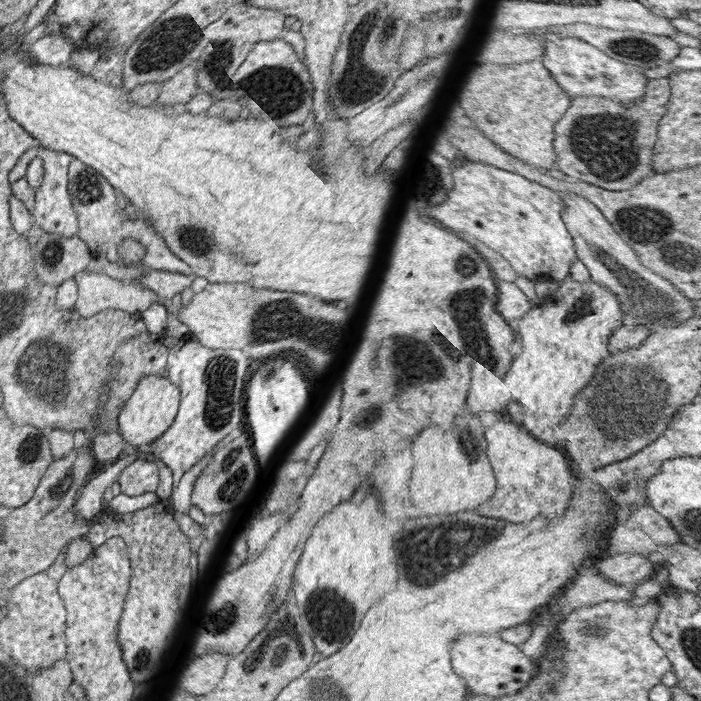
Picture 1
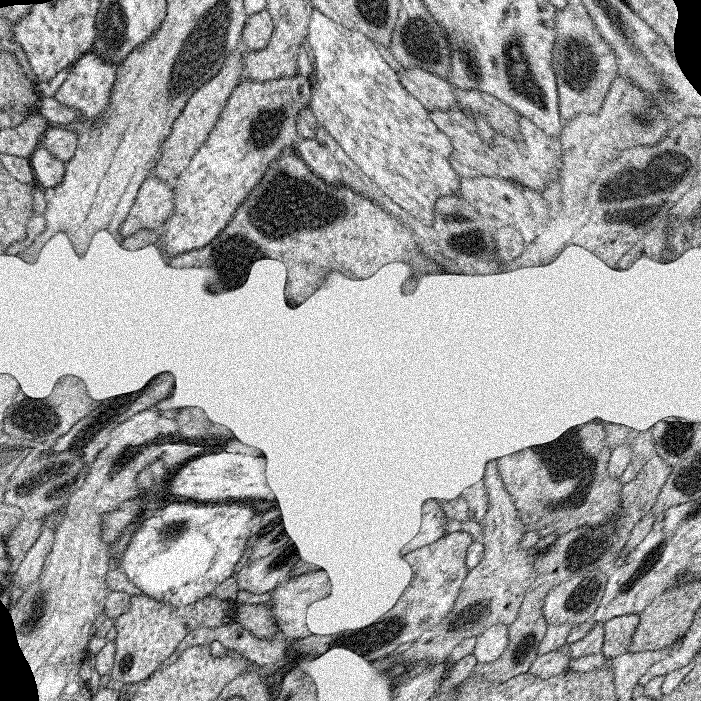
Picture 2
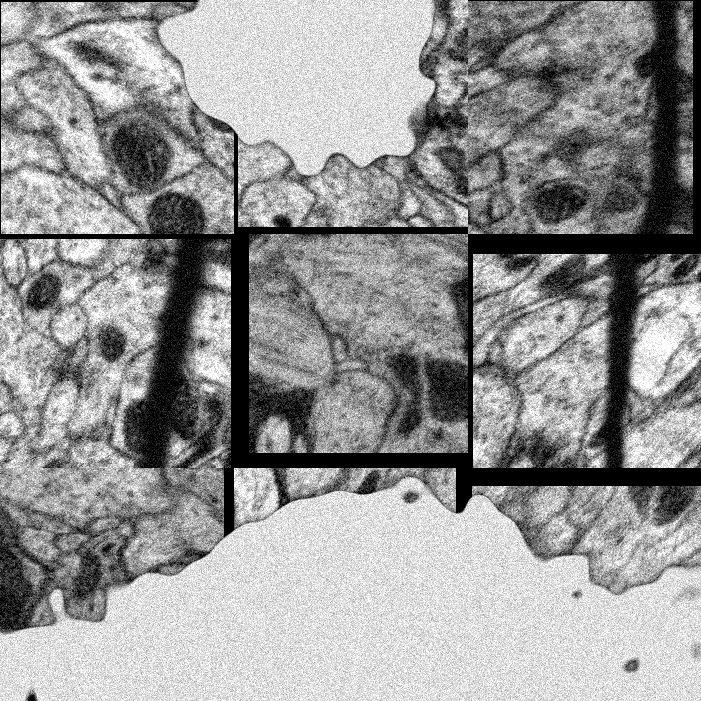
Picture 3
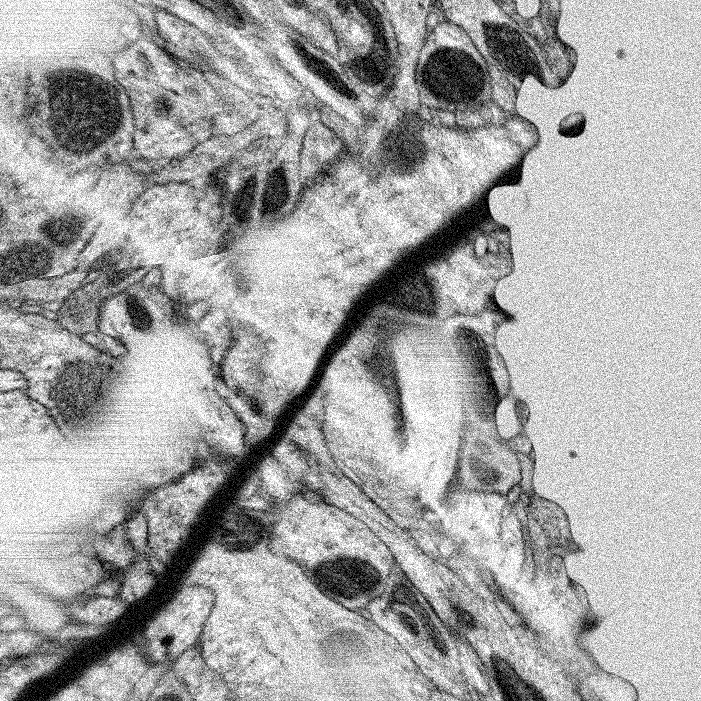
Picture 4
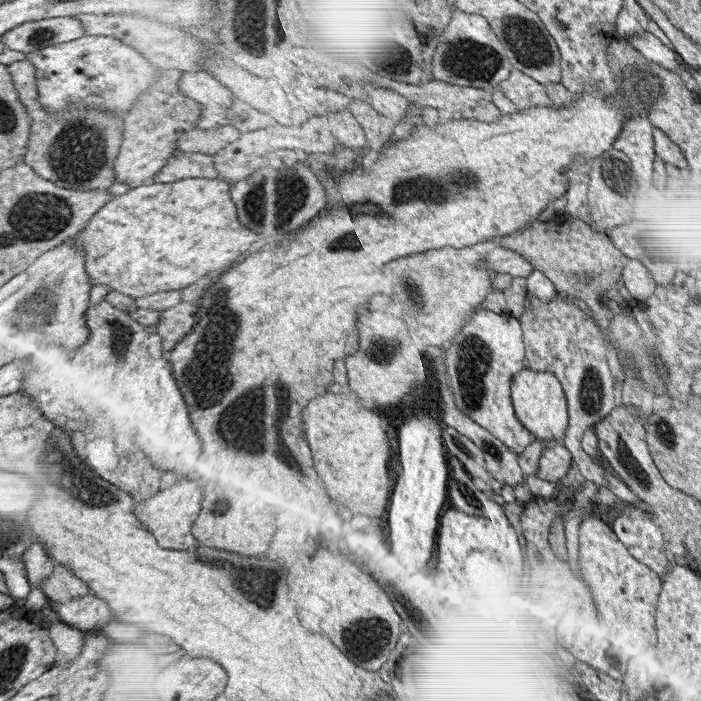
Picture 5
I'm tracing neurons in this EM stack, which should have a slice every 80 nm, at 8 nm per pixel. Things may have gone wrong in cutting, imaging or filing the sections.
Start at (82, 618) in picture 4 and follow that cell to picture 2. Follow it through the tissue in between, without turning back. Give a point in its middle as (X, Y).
(48, 169)

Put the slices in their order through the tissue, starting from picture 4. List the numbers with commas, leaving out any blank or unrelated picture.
4, 1, 5, 3, 2

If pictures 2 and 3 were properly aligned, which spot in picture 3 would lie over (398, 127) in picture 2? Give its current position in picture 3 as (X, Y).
(60, 227)

